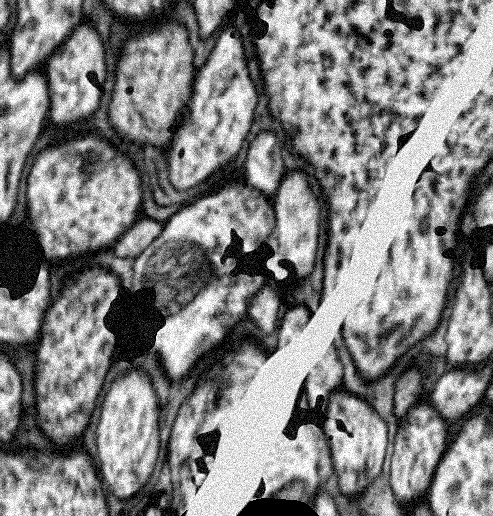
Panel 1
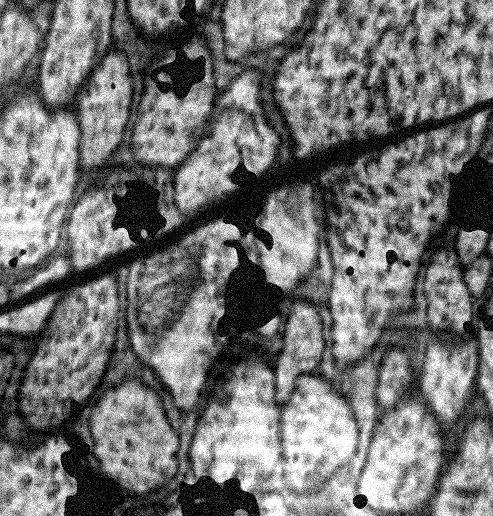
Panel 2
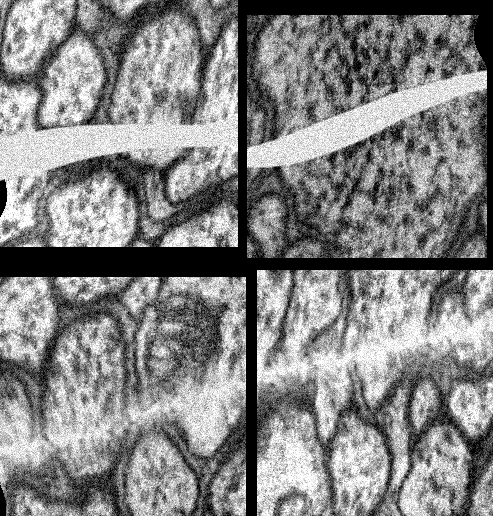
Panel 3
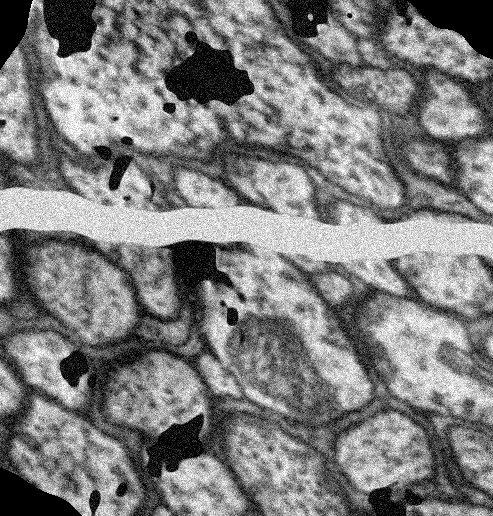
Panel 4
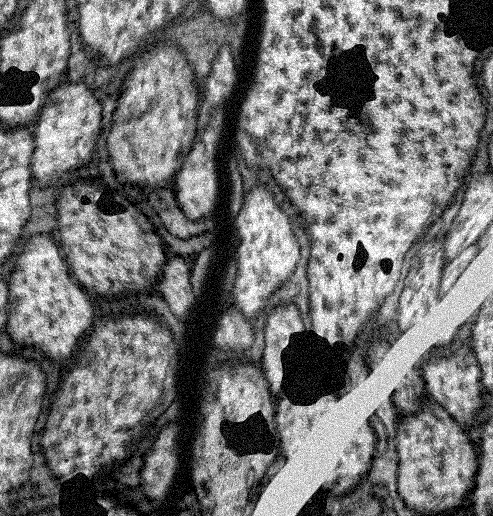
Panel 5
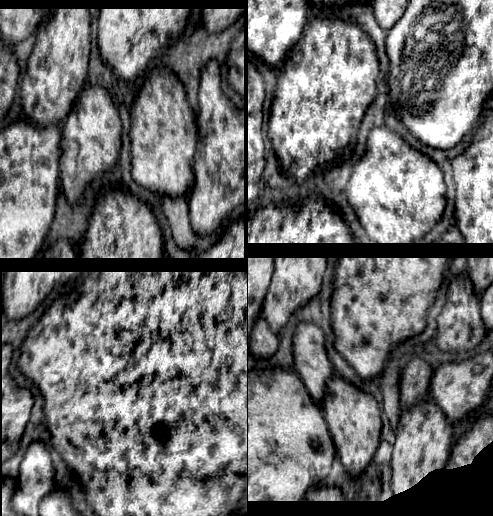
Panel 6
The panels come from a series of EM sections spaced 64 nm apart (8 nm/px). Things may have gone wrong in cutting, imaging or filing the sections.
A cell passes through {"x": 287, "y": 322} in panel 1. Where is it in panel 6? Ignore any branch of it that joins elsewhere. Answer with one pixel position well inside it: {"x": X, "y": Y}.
{"x": 314, "y": 364}

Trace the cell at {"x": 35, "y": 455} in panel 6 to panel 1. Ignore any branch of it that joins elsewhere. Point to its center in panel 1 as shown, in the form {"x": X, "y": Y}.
{"x": 263, "y": 169}

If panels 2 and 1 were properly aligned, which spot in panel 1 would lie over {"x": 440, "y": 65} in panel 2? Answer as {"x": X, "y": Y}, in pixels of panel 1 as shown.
{"x": 437, "y": 59}

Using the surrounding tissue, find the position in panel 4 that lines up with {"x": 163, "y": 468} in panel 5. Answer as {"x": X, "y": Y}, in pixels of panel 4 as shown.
{"x": 372, "y": 472}

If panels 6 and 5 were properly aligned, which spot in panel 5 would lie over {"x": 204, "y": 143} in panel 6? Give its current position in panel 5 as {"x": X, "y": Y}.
{"x": 202, "y": 135}

